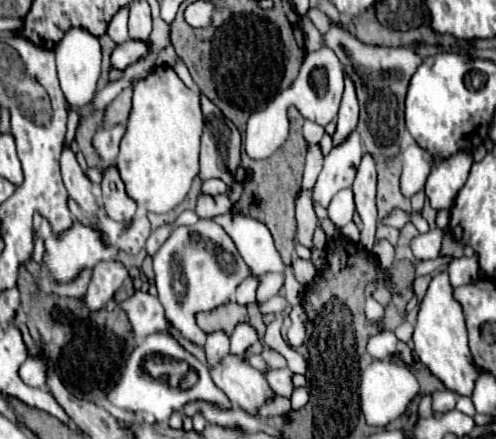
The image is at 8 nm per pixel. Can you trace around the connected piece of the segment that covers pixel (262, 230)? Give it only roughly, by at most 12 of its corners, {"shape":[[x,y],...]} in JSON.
{"shape":[[240,213],[213,220],[252,273],[288,271],[262,221]]}

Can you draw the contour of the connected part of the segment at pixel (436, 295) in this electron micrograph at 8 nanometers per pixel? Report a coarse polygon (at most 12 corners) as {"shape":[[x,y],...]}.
{"shape":[[448,271],[432,277],[414,327],[416,357],[472,395],[464,311]]}

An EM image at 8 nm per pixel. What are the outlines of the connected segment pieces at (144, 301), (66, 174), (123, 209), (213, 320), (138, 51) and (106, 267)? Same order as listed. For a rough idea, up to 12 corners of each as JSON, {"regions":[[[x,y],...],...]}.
{"regions":[[[138,289],[118,303],[136,337],[170,331],[186,351],[206,363],[206,351],[186,343],[166,323],[158,297]],[[64,145],[60,171],[70,197],[88,217],[100,207],[76,155]],[[114,165],[104,169],[102,201],[110,219],[130,221],[136,203]],[[236,301],[196,315],[206,333],[248,321],[248,309]],[[130,39],[112,53],[112,67],[126,69],[150,55],[150,43]],[[118,261],[92,271],[84,297],[88,309],[104,307],[128,271]]]}

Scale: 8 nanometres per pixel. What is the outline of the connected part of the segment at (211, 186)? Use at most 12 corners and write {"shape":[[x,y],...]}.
{"shape":[[220,179],[202,183],[202,195],[226,193],[226,185]]}

